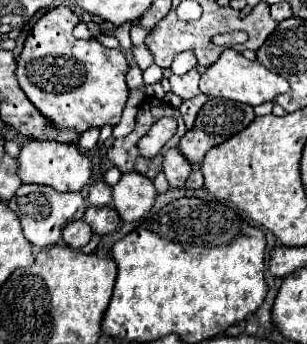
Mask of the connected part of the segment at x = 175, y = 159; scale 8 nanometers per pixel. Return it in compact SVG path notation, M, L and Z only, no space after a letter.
M169 149L163 155L163 173L171 187L183 187L187 177L191 175L191 165L179 149Z

